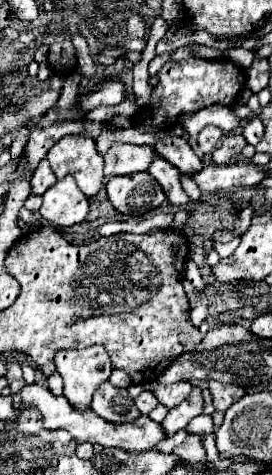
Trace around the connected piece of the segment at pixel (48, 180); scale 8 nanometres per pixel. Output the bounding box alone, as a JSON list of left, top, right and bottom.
[32,159,56,195]

